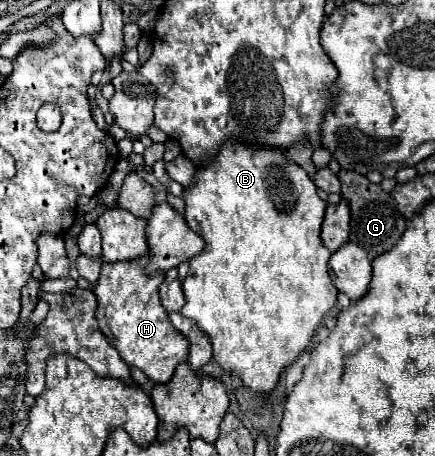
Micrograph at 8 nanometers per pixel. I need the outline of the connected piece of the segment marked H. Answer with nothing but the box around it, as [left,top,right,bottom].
[94,255,188,383]

